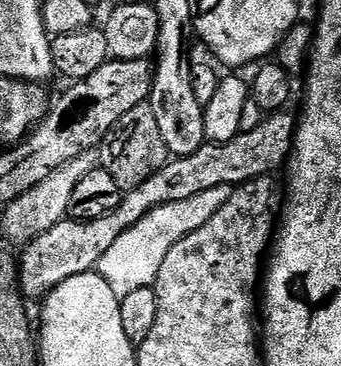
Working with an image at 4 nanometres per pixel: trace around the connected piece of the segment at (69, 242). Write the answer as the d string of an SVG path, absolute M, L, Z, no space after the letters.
M289 112L270 114L261 120L258 126L253 126L250 130L249 127L242 129L241 133L227 144L222 146L206 144L198 148L191 156L166 161L165 166L159 168L159 172L155 172L155 176L151 176L151 180L143 180L143 184L139 184L139 188L124 191L120 195L117 206L111 208L111 212L90 222L66 220L55 224L55 228L51 228L51 232L43 232L43 236L39 236L24 247L22 254L25 255L21 258L21 276L19 275L20 293L26 299L41 300L59 284L71 280L71 276L83 276L96 271L99 260L103 260L103 252L107 252L107 248L111 248L111 244L115 244L115 240L119 240L119 236L123 236L123 232L127 232L127 228L135 228L135 224L139 224L139 220L143 220L143 216L155 212L157 208L163 208L167 204L176 204L179 200L187 200L190 196L199 196L199 192L207 192L207 188L219 188L220 186L236 188L244 186L245 183L256 178L272 175L274 173L272 170L277 170L280 166L282 169L286 165L296 131L297 118L294 115L289 115Z

